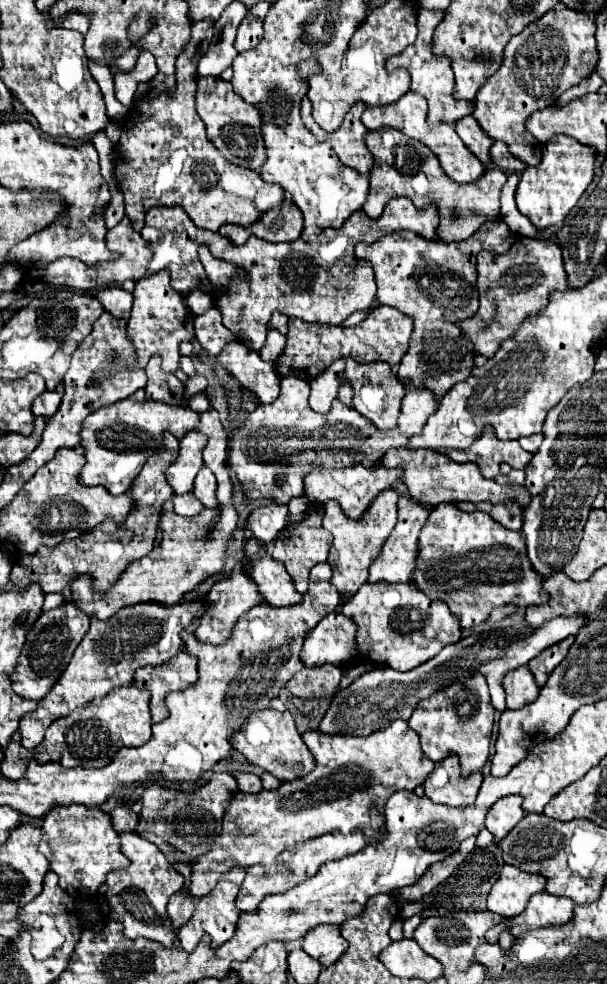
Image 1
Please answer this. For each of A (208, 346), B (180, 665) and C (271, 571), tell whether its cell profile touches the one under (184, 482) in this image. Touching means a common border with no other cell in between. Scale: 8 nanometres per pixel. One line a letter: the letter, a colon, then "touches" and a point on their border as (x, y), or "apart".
A: apart
B: apart
C: apart

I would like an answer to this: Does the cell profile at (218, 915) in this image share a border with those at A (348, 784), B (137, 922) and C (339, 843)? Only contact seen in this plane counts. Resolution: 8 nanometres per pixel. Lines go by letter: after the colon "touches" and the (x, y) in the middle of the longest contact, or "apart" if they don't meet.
A: touches (220, 877)
B: touches (176, 937)
C: touches (239, 891)

